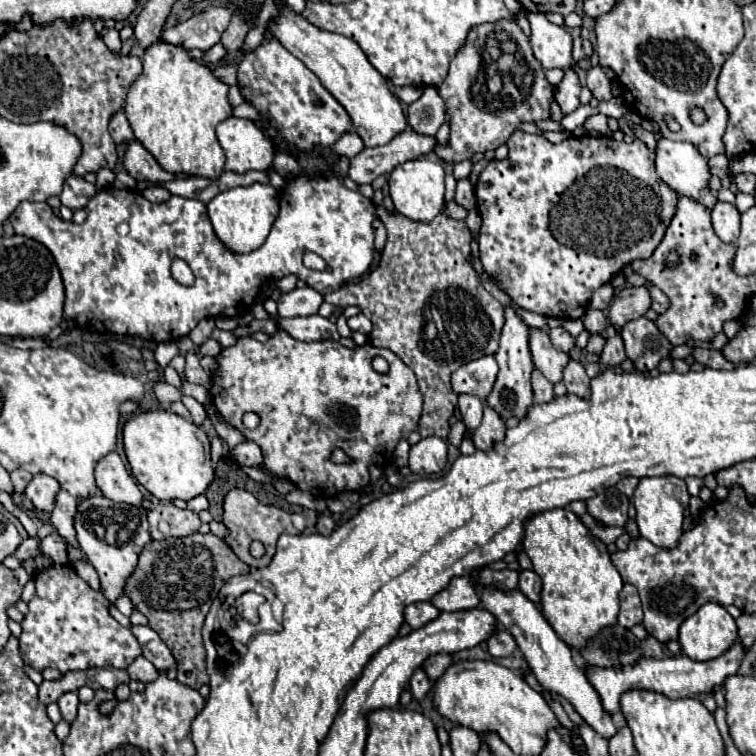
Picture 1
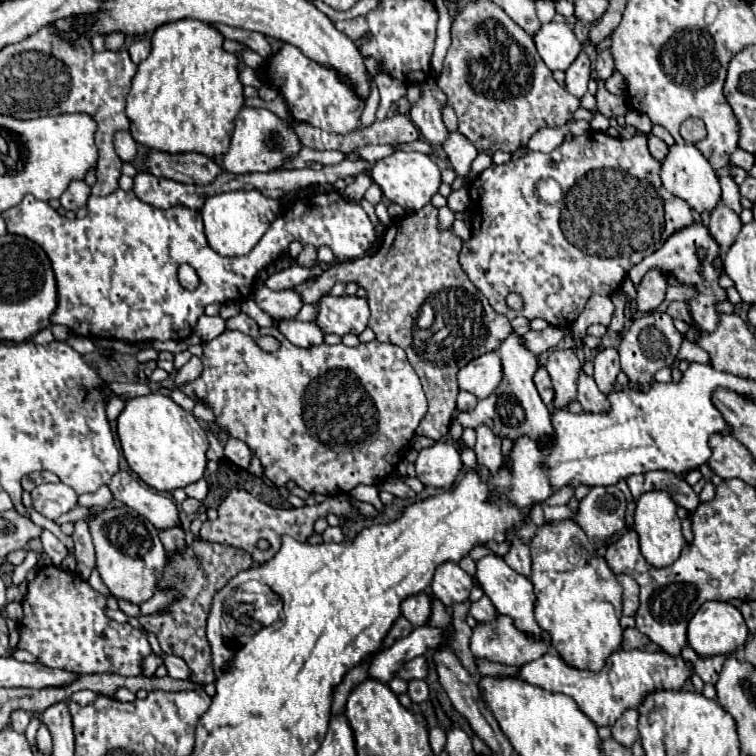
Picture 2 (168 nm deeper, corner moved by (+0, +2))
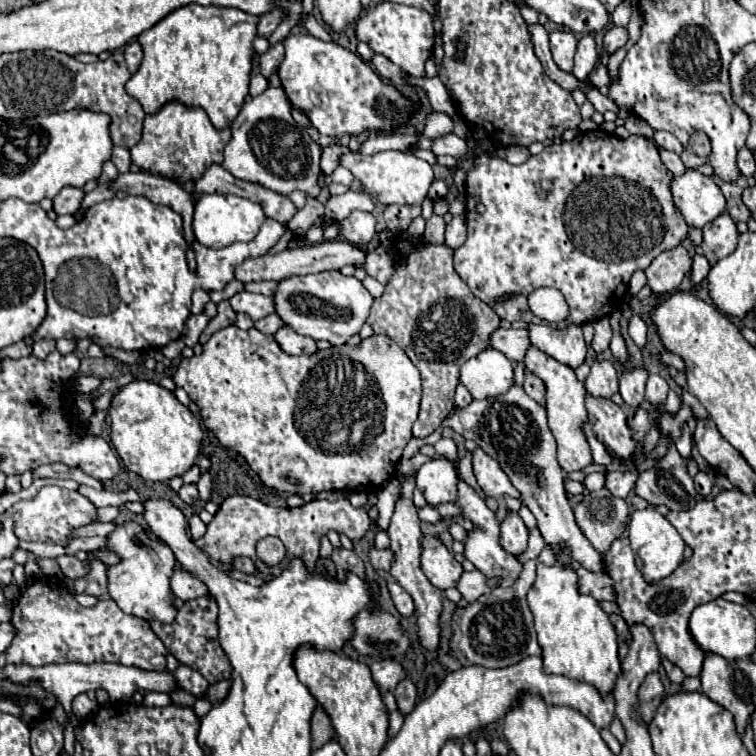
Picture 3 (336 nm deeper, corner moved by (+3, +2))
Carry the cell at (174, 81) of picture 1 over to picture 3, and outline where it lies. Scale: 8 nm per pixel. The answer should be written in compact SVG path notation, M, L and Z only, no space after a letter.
M189 4L171 12L137 38L145 56L139 70L125 84L127 94L143 106L145 114L157 114L167 102L181 102L187 108L203 108L217 130L229 128L249 94L249 76L253 66L251 42L257 36L257 22L257 16L247 16L233 8L205 8Z

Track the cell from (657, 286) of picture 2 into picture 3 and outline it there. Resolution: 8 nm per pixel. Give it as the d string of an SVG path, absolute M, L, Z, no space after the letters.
M683 246L661 252L647 268L647 286L655 296L671 294L679 288L685 274L691 270L691 258Z

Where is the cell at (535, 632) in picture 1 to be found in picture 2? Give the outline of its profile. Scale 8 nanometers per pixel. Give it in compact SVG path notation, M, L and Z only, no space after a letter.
M488 554L488 556L484 556L484 558L480 558L480 560L476 562L476 578L478 578L478 582L482 584L484 594L490 596L490 600L494 602L496 610L498 610L500 614L506 614L506 616L512 616L512 618L514 618L516 628L520 628L520 630L526 632L526 634L536 634L536 636L540 636L540 638L544 638L544 640L550 640L550 636L544 634L544 632L540 630L540 626L536 624L536 620L534 620L534 600L536 600L536 596L534 596L534 592L532 592L532 582L530 582L528 576L522 576L522 574L514 572L514 570L504 562L502 556L498 556L498 554Z

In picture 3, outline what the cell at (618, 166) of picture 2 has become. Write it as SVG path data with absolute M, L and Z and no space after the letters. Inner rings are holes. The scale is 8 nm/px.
M603 130L579 132L573 140L547 146L539 156L531 156L519 166L497 156L481 154L477 166L467 172L467 240L455 250L455 270L479 300L509 322L525 320L545 324L531 314L527 304L527 296L543 286L557 288L569 304L569 316L553 324L557 328L609 316L615 312L617 294L621 304L631 274L639 268L647 268L653 258L679 246L687 238L689 226L673 202L669 190L671 180L673 174L659 160L657 146L651 138L629 136L621 140ZM541 178L551 180L551 192L541 192Z

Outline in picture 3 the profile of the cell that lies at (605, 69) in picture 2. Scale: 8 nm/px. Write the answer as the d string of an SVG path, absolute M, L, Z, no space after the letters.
M609 28L605 32L605 38L603 38L603 50L607 54L613 54L621 46L625 46L625 42L627 42L627 30L625 28Z

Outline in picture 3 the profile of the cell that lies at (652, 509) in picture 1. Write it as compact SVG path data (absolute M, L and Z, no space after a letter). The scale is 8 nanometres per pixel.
M647 506L645 510L635 510L631 514L627 532L629 532L631 548L633 548L635 556L641 560L641 562L637 562L637 566L641 568L647 582L657 582L657 580L669 576L681 564L685 542L679 536L679 532L673 528L673 524L663 514L659 514L655 506Z

